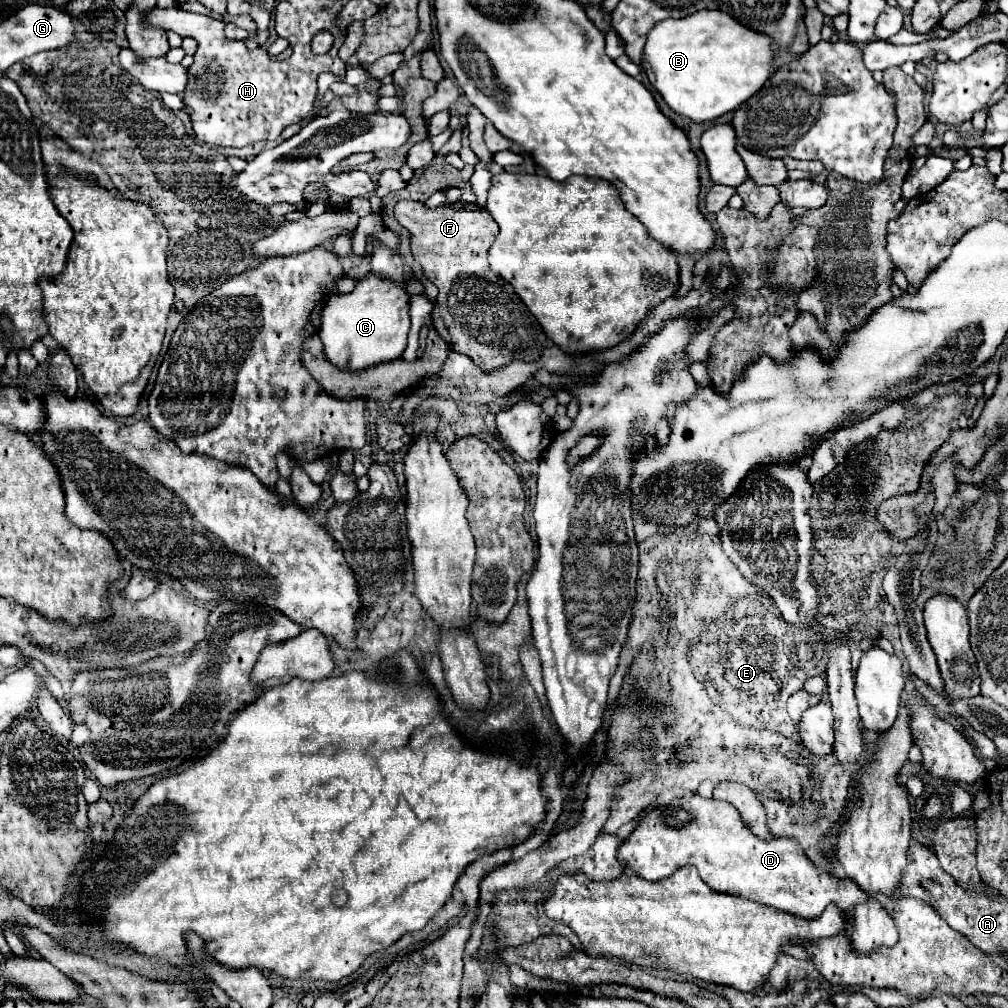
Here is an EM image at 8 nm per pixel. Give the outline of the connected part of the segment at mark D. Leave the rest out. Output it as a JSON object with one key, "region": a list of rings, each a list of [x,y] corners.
{"region":[[[699,794],[675,800],[667,806],[655,806],[649,812],[645,812],[643,818],[637,822],[635,830],[619,844],[617,862],[645,880],[663,880],[681,866],[695,866],[703,882],[717,892],[727,892],[747,900],[755,900],[801,918],[817,918],[831,902],[841,906],[845,916],[849,916],[853,904],[865,902],[865,892],[857,890],[855,882],[849,882],[847,878],[837,880],[831,874],[821,874],[813,864],[809,864],[809,858],[805,858],[801,846],[795,840],[787,840],[787,838],[759,840],[741,822],[739,812],[731,804],[721,802],[717,798],[703,798]]]}

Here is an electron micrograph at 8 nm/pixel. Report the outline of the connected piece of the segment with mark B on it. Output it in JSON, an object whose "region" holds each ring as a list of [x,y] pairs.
{"region":[[[701,10],[687,18],[657,22],[657,26],[653,26],[647,36],[641,66],[647,72],[649,82],[659,90],[671,110],[691,118],[693,122],[705,122],[715,120],[725,112],[737,110],[745,100],[757,94],[773,74],[773,58],[775,52],[771,36],[749,30],[745,24],[721,10]]]}

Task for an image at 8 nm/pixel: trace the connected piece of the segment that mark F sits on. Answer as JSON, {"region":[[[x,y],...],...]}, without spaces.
{"region":[[[401,200],[395,206],[395,218],[411,234],[413,258],[421,264],[425,276],[439,288],[439,296],[435,300],[431,318],[433,318],[435,330],[451,346],[451,350],[473,358],[473,362],[483,372],[497,370],[501,366],[511,364],[513,360],[535,362],[541,358],[543,350],[549,344],[549,338],[545,336],[545,332],[541,330],[539,322],[529,312],[529,308],[523,304],[523,300],[515,294],[513,286],[505,282],[499,274],[495,274],[487,262],[487,252],[499,234],[499,226],[485,208],[477,204],[467,204],[467,202],[425,208],[421,202]]]}

